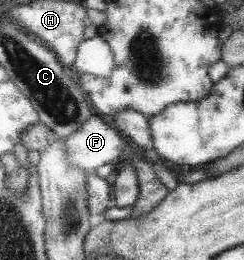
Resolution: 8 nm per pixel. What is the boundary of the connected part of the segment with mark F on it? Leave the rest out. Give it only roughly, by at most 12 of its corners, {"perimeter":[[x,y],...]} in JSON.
{"perimeter":[[94,113],[65,138],[69,162],[86,173],[118,165],[130,147]]}

